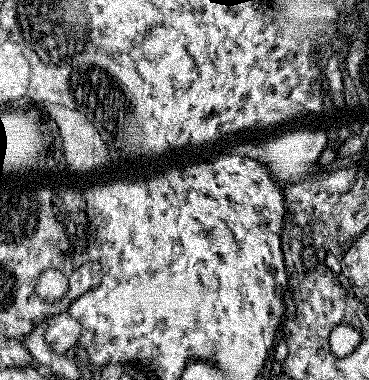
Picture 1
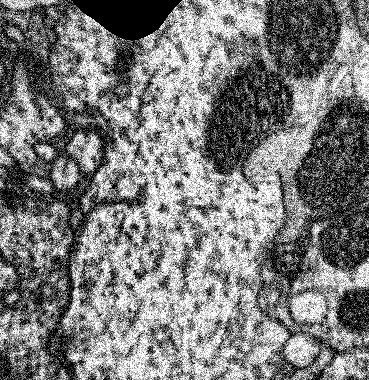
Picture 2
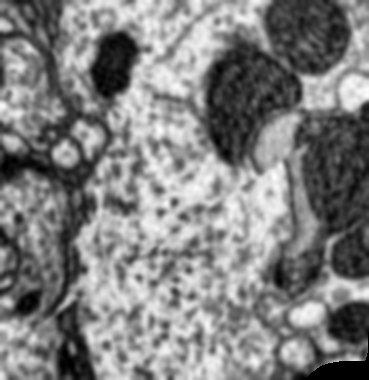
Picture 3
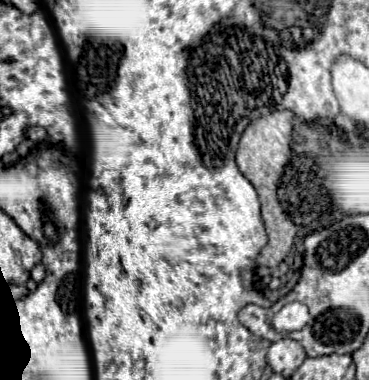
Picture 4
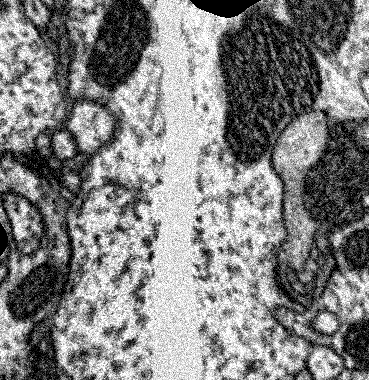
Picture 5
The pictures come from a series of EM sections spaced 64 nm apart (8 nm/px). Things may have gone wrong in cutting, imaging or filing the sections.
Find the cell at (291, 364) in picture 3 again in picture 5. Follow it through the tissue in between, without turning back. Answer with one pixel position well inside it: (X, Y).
(326, 366)

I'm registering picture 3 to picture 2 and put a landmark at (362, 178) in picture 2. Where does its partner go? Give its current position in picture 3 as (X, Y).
(368, 168)

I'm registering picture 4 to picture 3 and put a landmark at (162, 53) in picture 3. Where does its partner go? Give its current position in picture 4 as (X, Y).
(146, 56)

